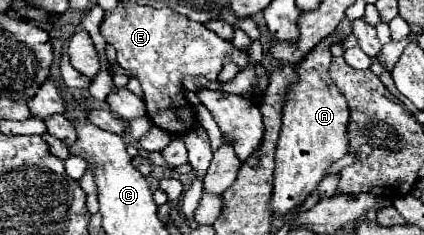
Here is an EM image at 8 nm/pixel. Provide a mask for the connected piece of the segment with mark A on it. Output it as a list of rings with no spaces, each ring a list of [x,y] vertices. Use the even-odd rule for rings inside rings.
[[[343,19],[335,33],[313,47],[313,51],[309,51],[297,65],[299,83],[295,83],[287,95],[283,107],[283,125],[275,149],[273,195],[269,203],[273,215],[285,215],[303,203],[305,197],[317,189],[329,167],[347,153],[349,109],[345,97],[337,87],[333,87],[333,81],[327,73],[331,63],[329,47],[337,41],[343,41],[347,35],[351,35],[351,23]]]

